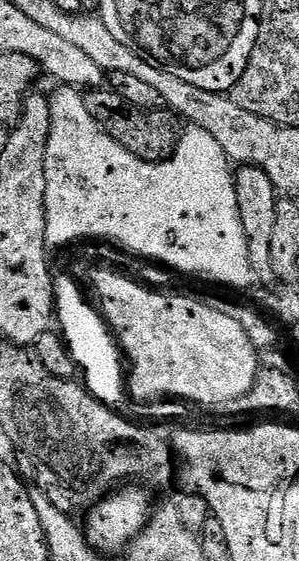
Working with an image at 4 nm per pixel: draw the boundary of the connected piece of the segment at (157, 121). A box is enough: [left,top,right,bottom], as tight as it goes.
[88,90,184,164]

